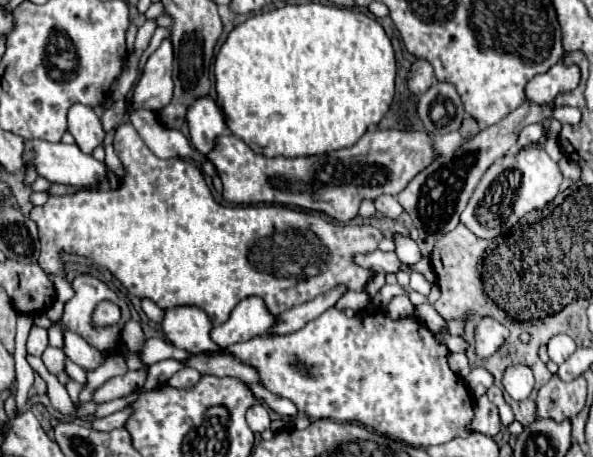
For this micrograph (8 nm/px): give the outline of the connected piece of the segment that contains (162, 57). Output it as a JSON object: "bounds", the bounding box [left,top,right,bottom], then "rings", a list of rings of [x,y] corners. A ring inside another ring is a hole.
{"bounds":[131,39,173,111],"rings":[[[169,39],[147,59],[143,73],[133,89],[131,106],[137,109],[159,111],[169,105],[173,97],[173,47]]]}

